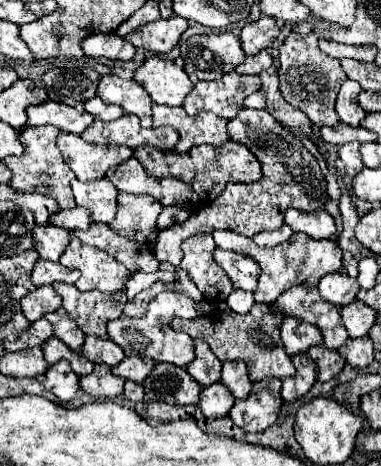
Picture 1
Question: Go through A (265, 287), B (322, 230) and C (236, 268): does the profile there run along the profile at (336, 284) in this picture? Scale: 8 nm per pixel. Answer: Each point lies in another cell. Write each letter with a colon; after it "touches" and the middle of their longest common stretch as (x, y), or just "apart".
A: touches (327, 274)
B: apart
C: apart

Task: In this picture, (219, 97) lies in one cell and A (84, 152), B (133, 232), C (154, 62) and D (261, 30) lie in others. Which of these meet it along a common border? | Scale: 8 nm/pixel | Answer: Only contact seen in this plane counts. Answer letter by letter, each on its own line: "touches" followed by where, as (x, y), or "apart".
A: apart
B: apart
C: touches (188, 94)
D: apart

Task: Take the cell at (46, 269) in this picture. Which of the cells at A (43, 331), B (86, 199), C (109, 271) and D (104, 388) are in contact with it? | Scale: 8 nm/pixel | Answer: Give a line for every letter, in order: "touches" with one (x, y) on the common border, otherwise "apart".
A: apart
B: apart
C: touches (66, 266)
D: apart

